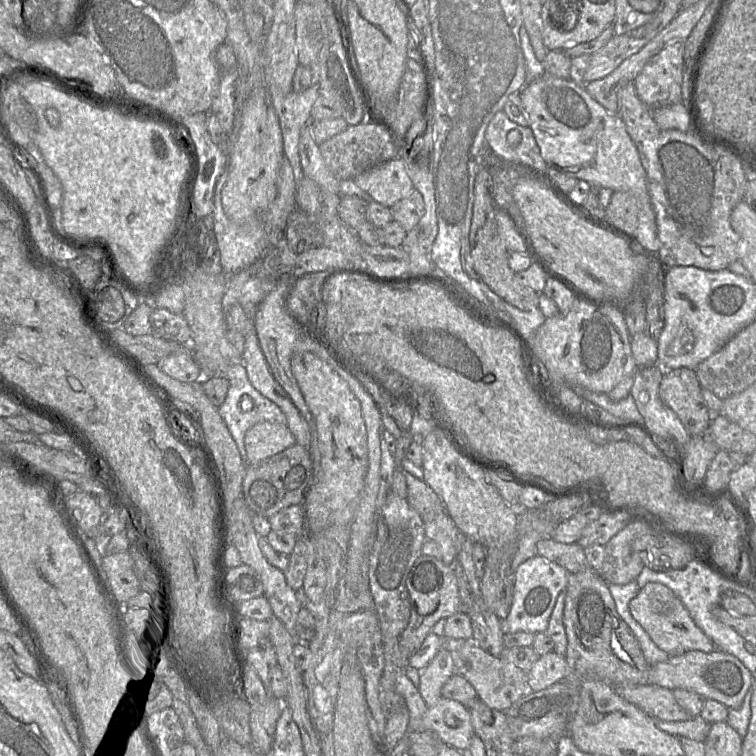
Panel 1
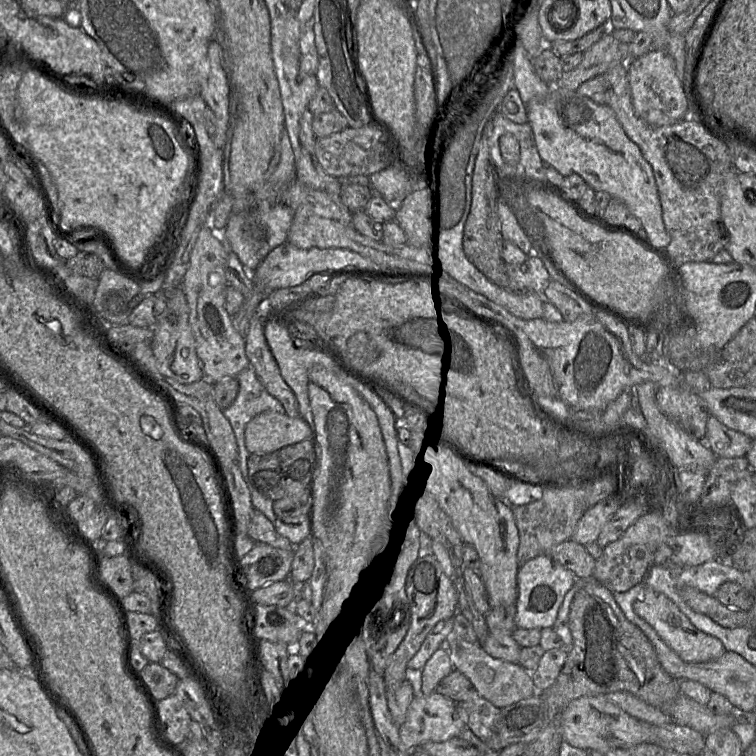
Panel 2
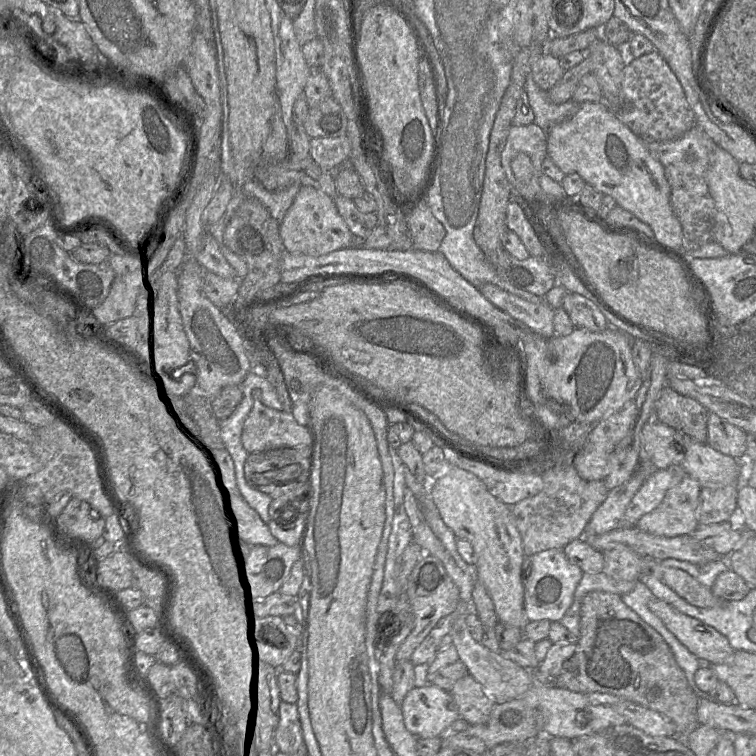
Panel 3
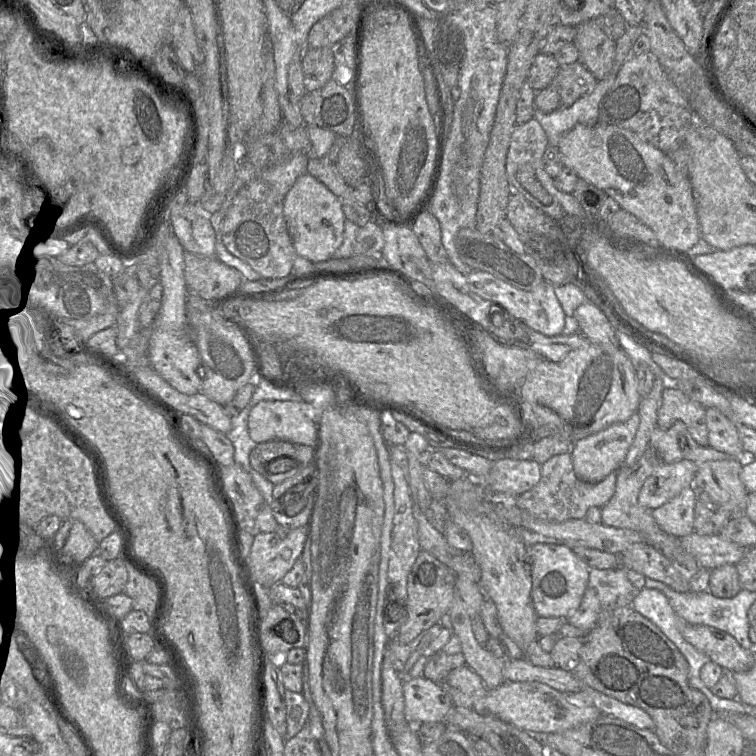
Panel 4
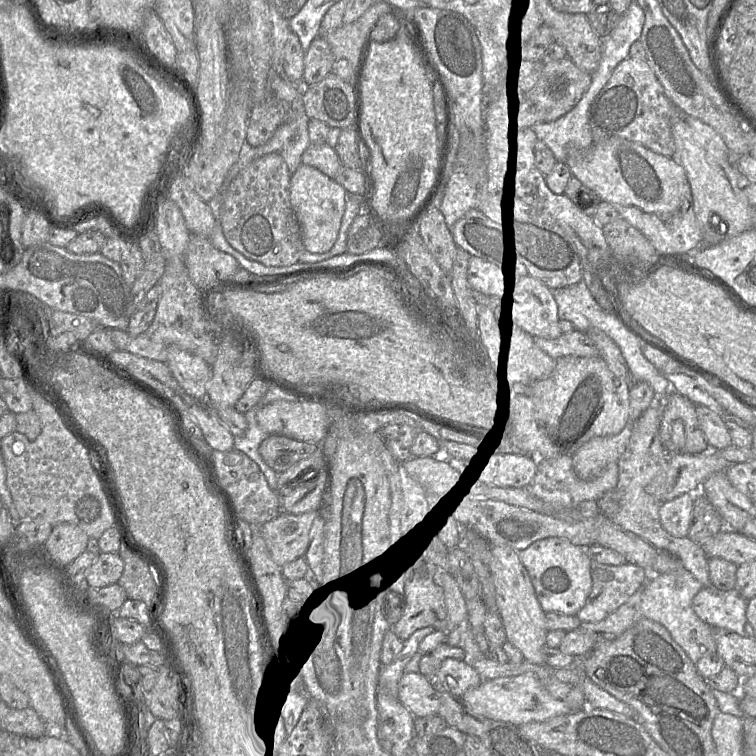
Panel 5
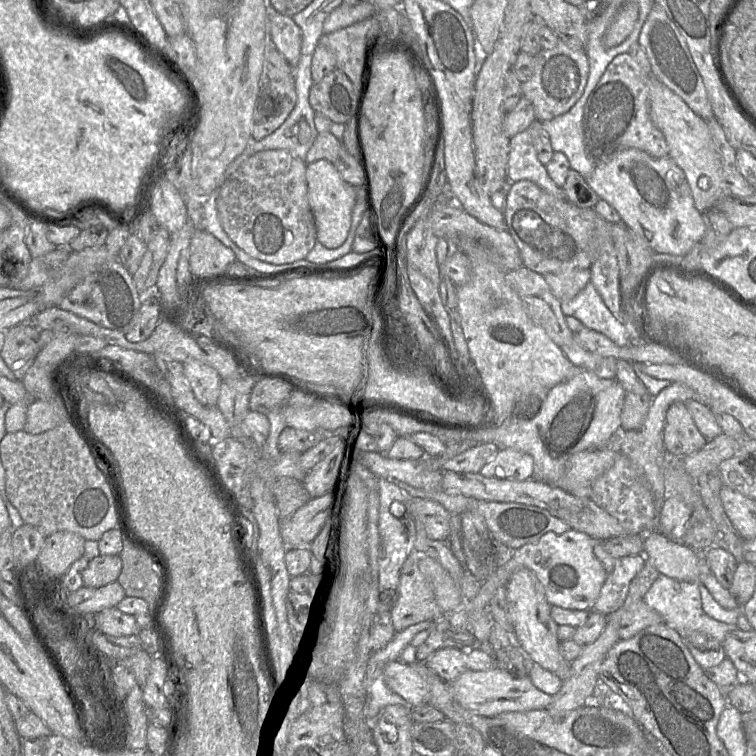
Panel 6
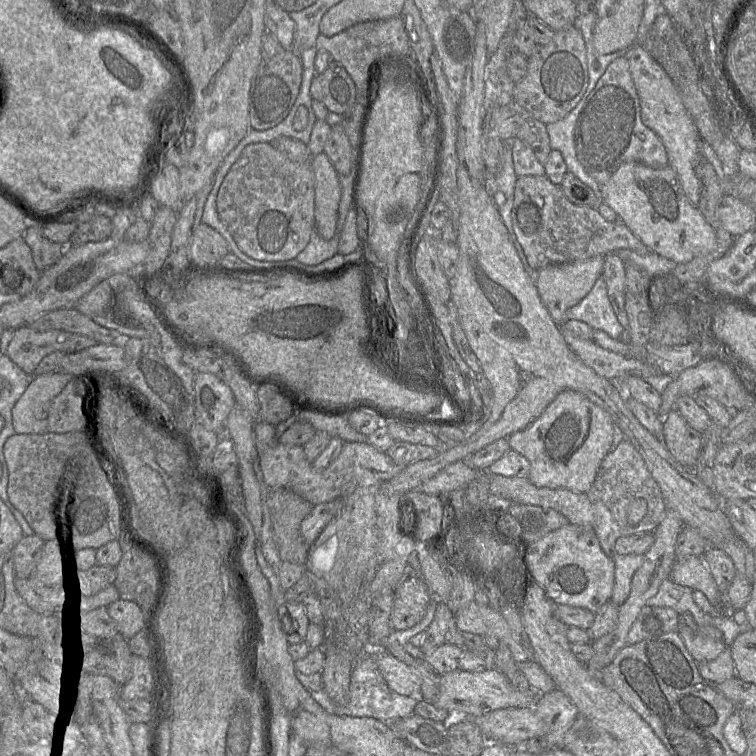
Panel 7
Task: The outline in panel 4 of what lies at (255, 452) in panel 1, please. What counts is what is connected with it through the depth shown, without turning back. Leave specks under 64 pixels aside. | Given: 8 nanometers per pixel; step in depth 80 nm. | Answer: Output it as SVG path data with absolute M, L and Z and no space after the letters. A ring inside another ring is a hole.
M302 399L261 401L249 413L248 433L250 438L257 444L282 440L311 446L317 438L318 426L311 419L311 407Z

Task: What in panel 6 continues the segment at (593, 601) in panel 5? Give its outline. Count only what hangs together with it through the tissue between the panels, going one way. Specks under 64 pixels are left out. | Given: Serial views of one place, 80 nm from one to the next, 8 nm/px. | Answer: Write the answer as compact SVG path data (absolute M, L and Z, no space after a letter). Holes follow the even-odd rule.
M594 540L594 554L606 571L606 580L590 612L610 615L625 602L630 583L646 563L643 554L613 558L605 549L604 541Z

